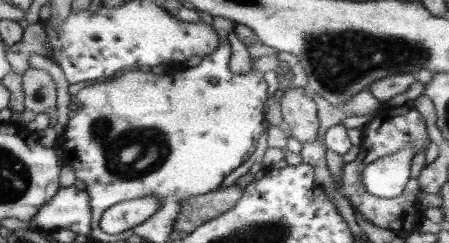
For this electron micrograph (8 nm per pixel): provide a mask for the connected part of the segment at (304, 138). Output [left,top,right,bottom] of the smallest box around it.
[281,87,319,144]

